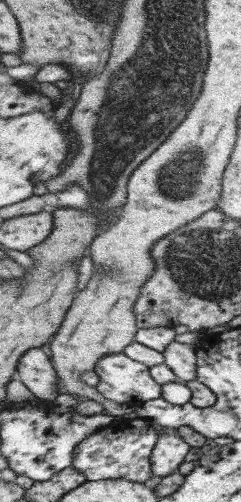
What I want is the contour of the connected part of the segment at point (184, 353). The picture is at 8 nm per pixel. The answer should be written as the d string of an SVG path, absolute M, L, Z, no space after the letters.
M174 341L163 354L165 363L178 375L180 382L197 379L198 355L195 346Z

